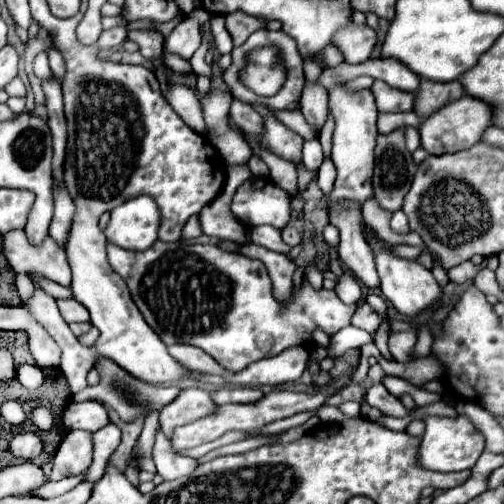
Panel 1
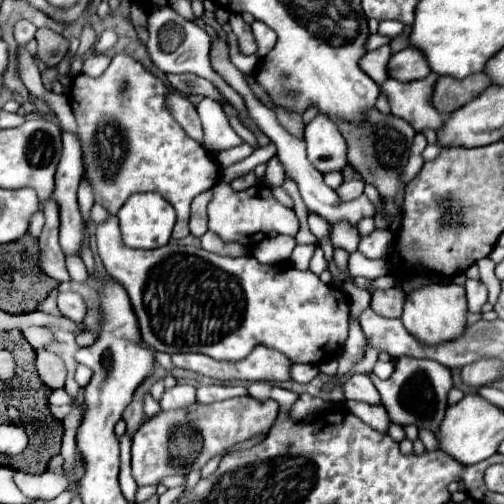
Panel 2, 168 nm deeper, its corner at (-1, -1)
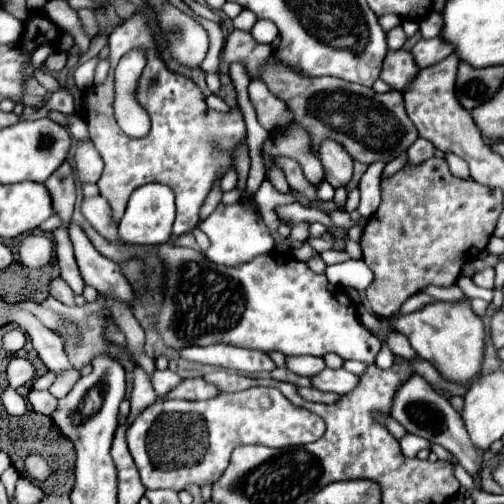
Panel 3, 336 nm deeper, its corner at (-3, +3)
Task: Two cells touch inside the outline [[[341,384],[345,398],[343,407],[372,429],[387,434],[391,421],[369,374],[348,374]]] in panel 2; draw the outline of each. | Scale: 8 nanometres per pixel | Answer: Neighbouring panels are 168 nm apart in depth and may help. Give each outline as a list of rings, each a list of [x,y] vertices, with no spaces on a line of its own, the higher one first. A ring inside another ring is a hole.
[[[348,374],[341,382],[345,400],[359,401],[371,405],[381,404],[381,397],[369,374]]]
[[[345,400],[343,407],[350,410],[353,415],[356,415],[364,423],[370,425],[372,429],[382,434],[388,433],[391,421],[383,404],[371,405],[359,401]]]

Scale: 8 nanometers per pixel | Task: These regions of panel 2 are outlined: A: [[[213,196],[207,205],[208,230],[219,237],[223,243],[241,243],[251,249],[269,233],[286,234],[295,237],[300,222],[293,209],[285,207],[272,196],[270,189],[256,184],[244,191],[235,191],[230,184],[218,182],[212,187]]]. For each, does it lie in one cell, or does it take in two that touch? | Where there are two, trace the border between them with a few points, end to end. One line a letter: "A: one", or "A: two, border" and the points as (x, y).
A: one

